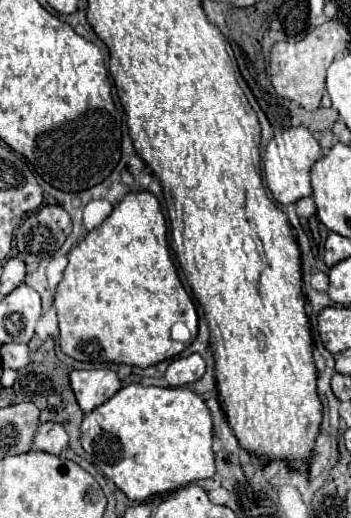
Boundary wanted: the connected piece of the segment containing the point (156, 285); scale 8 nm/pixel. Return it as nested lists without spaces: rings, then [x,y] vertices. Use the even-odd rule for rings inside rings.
[[[131,191],[123,197],[123,201],[119,205],[115,205],[113,213],[93,231],[87,233],[85,239],[81,239],[67,255],[69,259],[69,265],[63,273],[63,281],[57,285],[57,291],[55,291],[55,311],[57,311],[57,317],[59,317],[59,345],[61,345],[61,351],[69,357],[73,357],[75,361],[85,361],[85,363],[125,363],[125,365],[131,365],[131,367],[151,367],[159,361],[165,361],[165,359],[171,359],[175,355],[179,355],[195,337],[197,337],[197,309],[191,301],[191,297],[187,295],[187,291],[183,289],[181,281],[179,281],[179,275],[177,275],[177,269],[171,261],[171,255],[169,255],[169,247],[167,247],[167,225],[165,225],[165,217],[163,217],[163,211],[161,211],[161,205],[157,201],[157,197],[149,191]],[[175,321],[183,321],[189,331],[191,331],[191,339],[189,343],[177,343],[171,339],[169,335],[169,329]]]

